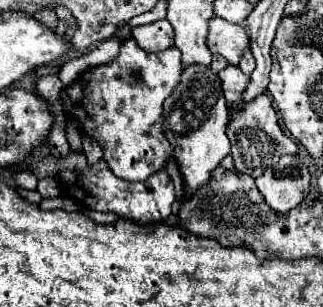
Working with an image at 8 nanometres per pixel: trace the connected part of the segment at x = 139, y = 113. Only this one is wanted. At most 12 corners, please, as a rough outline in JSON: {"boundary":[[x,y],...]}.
{"boundary":[[132,38],[60,92],[66,122],[140,182],[174,148],[162,102],[180,50]]}

